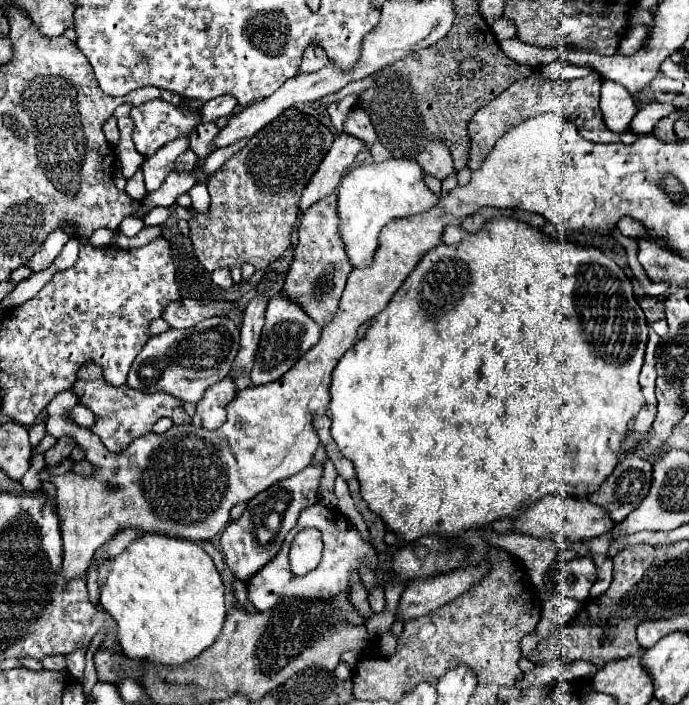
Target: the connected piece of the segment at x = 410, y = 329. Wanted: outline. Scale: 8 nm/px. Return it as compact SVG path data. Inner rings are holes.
M493 219L487 221L483 225L483 229L475 235L467 235L465 241L461 241L459 245L439 245L435 249L431 249L415 267L415 271L405 279L405 283L399 287L399 291L393 295L391 303L373 319L371 327L367 329L365 337L361 341L357 341L337 363L335 371L333 371L333 381L331 381L331 403L329 403L329 411L331 411L331 437L335 439L335 443L339 445L339 451L343 453L343 457L347 457L353 465L355 465L355 473L359 479L359 487L361 487L361 497L365 499L365 503L369 505L369 509L373 513L377 513L385 525L399 537L403 537L407 543L413 543L419 537L425 535L437 535L437 537L445 537L445 539L453 539L455 535L459 535L461 531L469 531L469 529L481 529L485 525L491 525L497 519L517 519L519 515L523 515L523 511L527 509L527 505L537 503L541 497L549 495L549 493L561 493L567 497L587 497L591 493L595 493L599 489L599 485L613 473L615 465L621 461L623 457L623 437L627 437L629 431L629 423L635 419L635 415L639 413L639 409L645 405L641 387L639 387L639 373L641 373L641 365L643 365L643 355L645 355L645 343L647 343L647 323L645 323L645 315L633 295L633 287L631 281L627 279L627 275L623 273L623 269L609 259L601 249L595 247L581 247L581 245L567 245L561 243L559 239L551 239L547 235L543 235L539 229L533 229L521 221L515 219Z

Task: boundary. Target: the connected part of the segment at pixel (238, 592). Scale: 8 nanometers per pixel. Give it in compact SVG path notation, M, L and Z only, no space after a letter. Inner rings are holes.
M233 581L231 583L233 587L233 593L235 593L235 599L239 601L239 605L243 605L247 609L247 613L255 613L255 607L251 605L251 601L247 599L247 591L245 591L245 585L241 581Z

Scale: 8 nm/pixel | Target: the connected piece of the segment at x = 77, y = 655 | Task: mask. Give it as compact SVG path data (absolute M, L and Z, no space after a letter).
M85 651L69 653L67 655L67 671L79 683L83 683L83 669L85 669Z

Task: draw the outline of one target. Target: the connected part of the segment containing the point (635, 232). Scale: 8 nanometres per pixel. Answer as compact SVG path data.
M625 217L623 221L619 221L617 227L619 227L619 231L621 231L625 237L631 237L631 239L643 235L643 227L637 225L637 221L631 221L629 217Z

